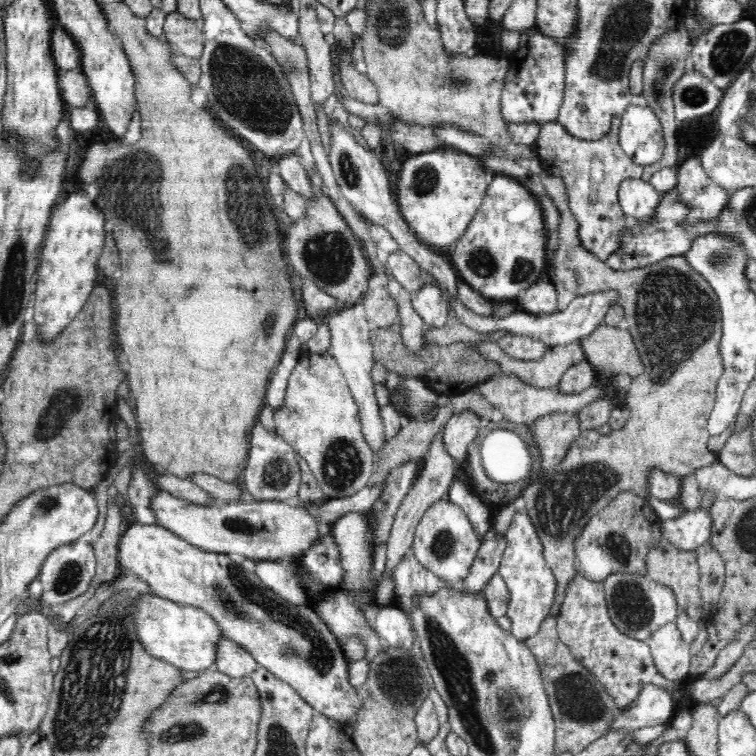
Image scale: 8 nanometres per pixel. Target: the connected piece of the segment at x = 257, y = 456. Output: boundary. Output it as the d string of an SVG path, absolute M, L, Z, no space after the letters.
M259 422L254 423L249 433L249 451L241 480L244 490L256 501L288 500L297 496L301 480L293 448L274 429L266 429Z

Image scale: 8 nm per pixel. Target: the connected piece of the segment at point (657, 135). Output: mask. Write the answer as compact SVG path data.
M628 104L620 117L619 143L622 151L641 167L662 159L666 146L663 128L648 105Z

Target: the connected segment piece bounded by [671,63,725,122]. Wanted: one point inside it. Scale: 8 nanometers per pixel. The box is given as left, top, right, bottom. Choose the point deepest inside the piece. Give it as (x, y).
(693, 95)

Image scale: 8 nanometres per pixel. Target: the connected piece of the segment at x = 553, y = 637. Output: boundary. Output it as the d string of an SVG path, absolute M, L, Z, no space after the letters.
M551 612L540 623L537 633L523 642L539 664L543 687L555 722L555 750L557 753L571 752L575 755L610 732L609 726L616 722L622 709L616 708L604 686L574 658L569 646L559 640L557 618Z

